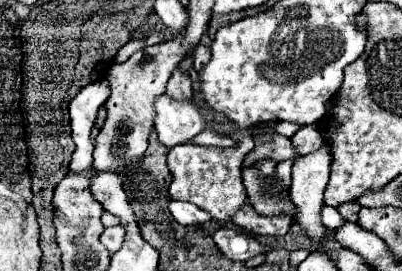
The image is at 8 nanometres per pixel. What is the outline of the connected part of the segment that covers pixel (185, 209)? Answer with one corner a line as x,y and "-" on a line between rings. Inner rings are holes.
170,200
168,202
168,210
174,216
174,220
182,226
190,226
190,224
202,224
210,220
210,214
206,214
204,210
198,210
198,206
188,204
188,202
176,202

